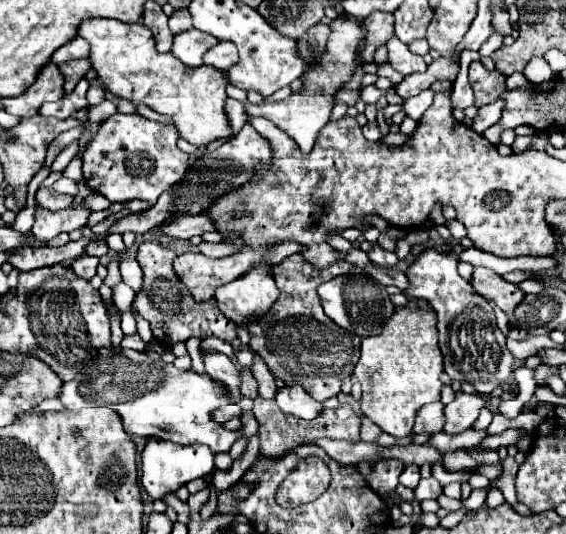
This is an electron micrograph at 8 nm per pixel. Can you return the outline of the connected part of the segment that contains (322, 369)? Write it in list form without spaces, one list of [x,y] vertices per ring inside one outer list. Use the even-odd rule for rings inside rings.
[[[290,255],[274,265],[274,279],[280,297],[262,321],[250,325],[250,349],[264,359],[272,375],[286,385],[302,385],[316,401],[338,395],[342,381],[352,375],[358,363],[360,337],[346,333],[324,315],[316,295],[316,287],[324,281],[324,271],[306,265],[302,255]]]

